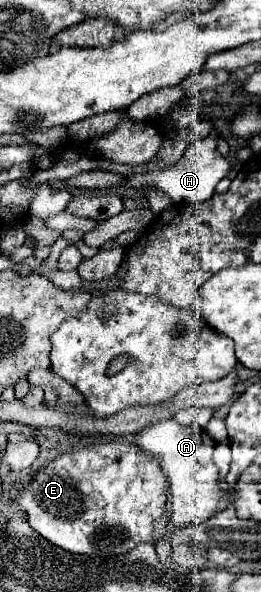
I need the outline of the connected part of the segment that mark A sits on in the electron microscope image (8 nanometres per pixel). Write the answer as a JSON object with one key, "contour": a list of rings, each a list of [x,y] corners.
{"contour":[[[173,418],[155,422],[143,428],[137,436],[137,444],[159,458],[167,480],[171,478],[171,522],[183,528],[193,522],[209,520],[217,512],[217,504],[225,502],[227,492],[221,490],[221,478],[213,464],[215,440],[199,426],[181,426]]]}

